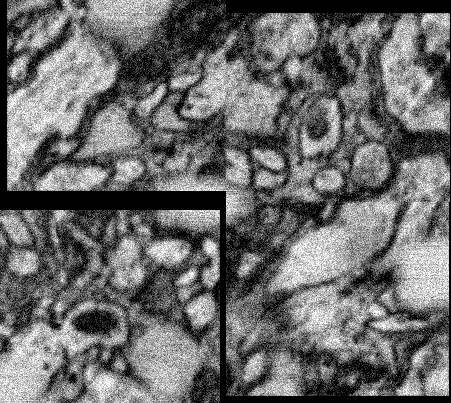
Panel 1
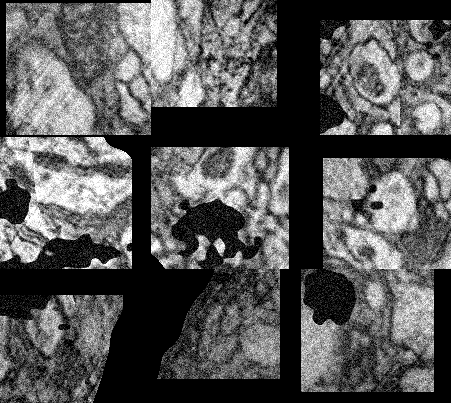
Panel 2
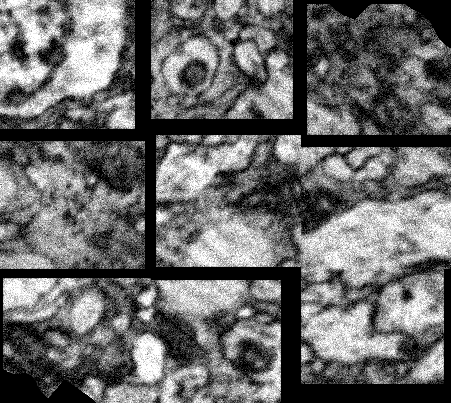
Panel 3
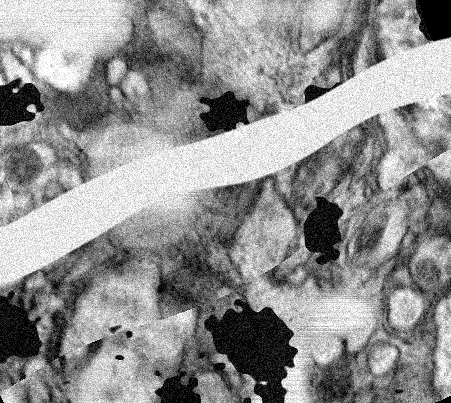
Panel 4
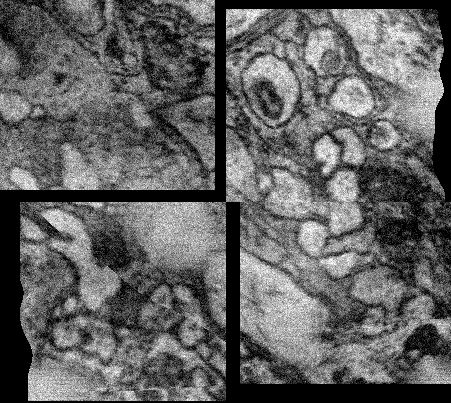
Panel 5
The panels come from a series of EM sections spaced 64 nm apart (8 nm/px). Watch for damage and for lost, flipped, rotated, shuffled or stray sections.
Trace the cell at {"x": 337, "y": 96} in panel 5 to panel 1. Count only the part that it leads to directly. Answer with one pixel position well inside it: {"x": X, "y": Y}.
{"x": 329, "y": 180}

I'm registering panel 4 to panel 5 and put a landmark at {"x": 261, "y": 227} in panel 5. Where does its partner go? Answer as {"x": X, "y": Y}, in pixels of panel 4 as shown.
{"x": 190, "y": 296}

